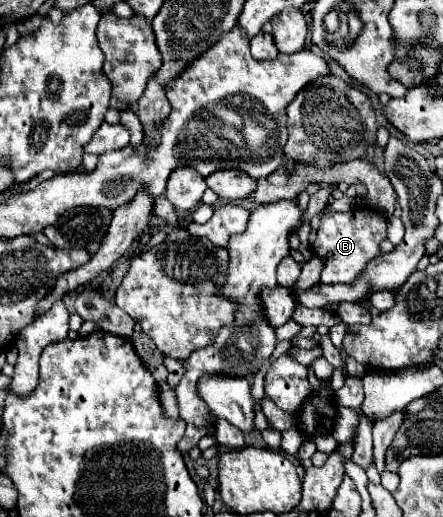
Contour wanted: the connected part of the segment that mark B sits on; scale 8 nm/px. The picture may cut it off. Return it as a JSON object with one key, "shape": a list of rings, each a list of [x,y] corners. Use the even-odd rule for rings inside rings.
{"shape":[[[353,209],[349,213],[329,213],[321,219],[313,251],[325,257],[327,263],[321,273],[321,283],[351,283],[365,271],[367,263],[381,255],[379,243],[387,239],[385,217],[373,209]]]}

